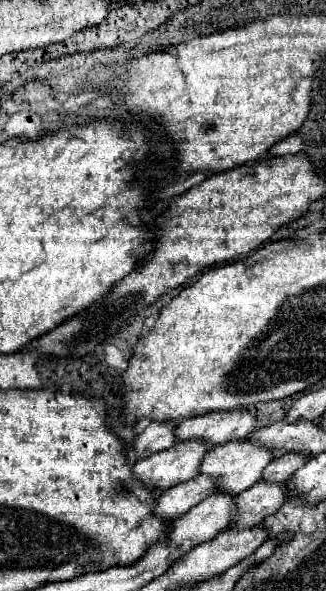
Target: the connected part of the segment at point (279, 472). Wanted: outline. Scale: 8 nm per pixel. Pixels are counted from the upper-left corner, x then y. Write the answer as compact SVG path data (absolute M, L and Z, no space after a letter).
M287 452L265 468L263 480L273 478L273 482L285 482L285 478L291 478L299 468L307 464L307 460L309 458L303 452Z

